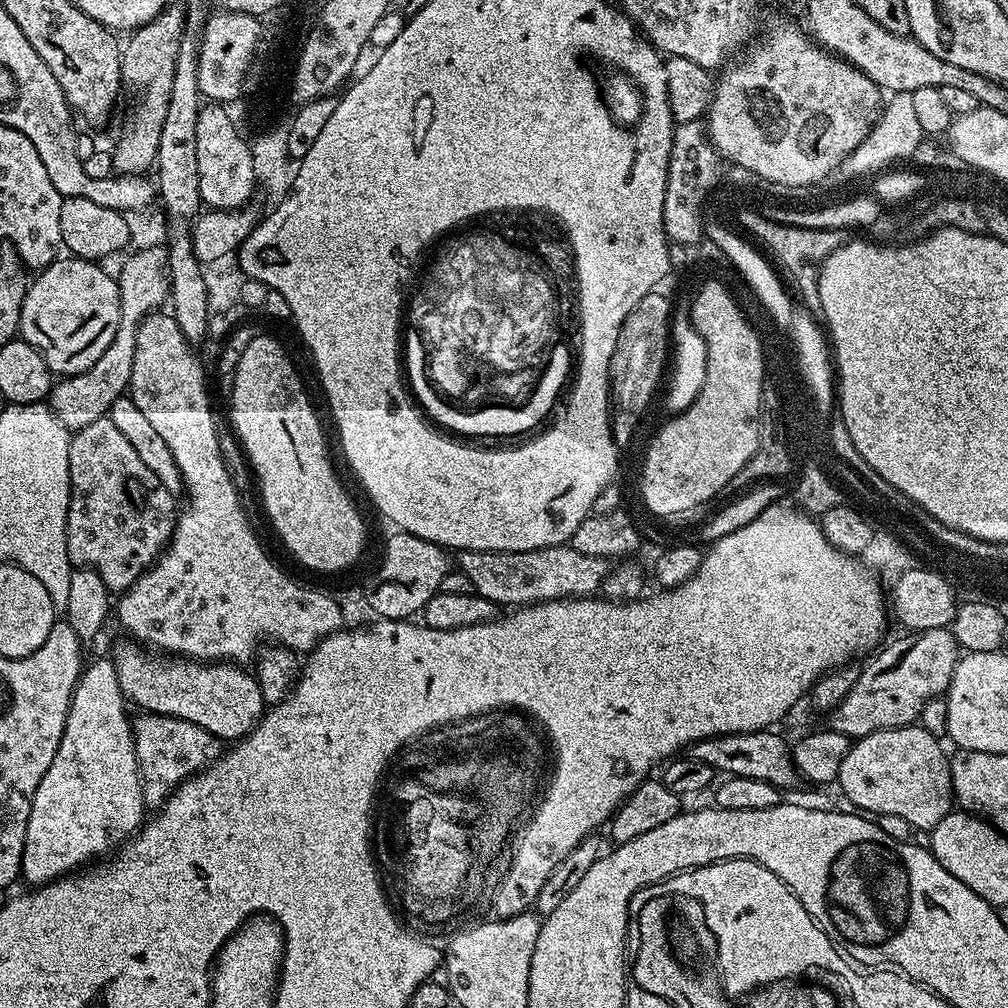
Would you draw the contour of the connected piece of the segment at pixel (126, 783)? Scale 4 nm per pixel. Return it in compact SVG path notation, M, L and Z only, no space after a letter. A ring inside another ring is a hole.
M111 659L96 660L89 668L87 665L81 671L72 692L62 742L58 742L58 754L54 754L50 770L42 774L42 782L38 782L38 790L34 790L30 822L26 822L26 846L22 850L20 876L28 886L49 884L51 880L59 880L75 873L93 863L94 858L119 849L145 823L146 805L127 707L129 705L125 701L124 692L118 686L116 666Z

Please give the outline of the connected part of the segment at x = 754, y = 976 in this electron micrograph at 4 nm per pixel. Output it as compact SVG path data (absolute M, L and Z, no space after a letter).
M721 860L719 864L707 864L705 868L689 868L677 876L669 876L663 881L662 888L667 895L680 896L702 902L708 928L716 939L716 948L720 952L719 979L722 988L729 997L737 998L745 992L751 994L763 990L770 984L779 984L782 980L803 977L803 972L811 968L824 968L825 973L838 974L847 984L856 984L858 978L852 974L853 965L842 955L832 939L816 925L810 914L798 902L798 898L774 874L753 860L743 865L738 860Z

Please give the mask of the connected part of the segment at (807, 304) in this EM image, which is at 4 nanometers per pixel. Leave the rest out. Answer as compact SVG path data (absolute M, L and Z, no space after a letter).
M755 212L752 216L747 215L742 220L746 227L777 256L787 272L794 278L802 296L800 298L801 305L808 310L811 318L817 324L825 325L827 320L817 284L819 265L824 262L829 254L838 250L840 245L845 243L845 233L838 229L804 229L800 226L782 225L764 218L758 212Z

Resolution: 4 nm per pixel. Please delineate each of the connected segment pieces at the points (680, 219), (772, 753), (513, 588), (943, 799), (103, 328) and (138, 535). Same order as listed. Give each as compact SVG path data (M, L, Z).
M704 120L682 122L672 130L672 145L670 146L670 162L666 178L666 198L662 206L664 232L676 236L677 240L694 240L699 232L699 204L704 192L716 180L718 157L714 145L708 138L708 130Z
M776 730L736 732L733 736L715 736L699 740L686 749L686 756L687 759L710 766L713 773L758 778L760 782L770 782L770 786L781 790L794 787L796 780L798 781L796 763L792 761L789 745L784 745L783 738Z
M566 543L521 552L466 550L459 553L458 568L470 578L475 595L498 606L527 606L599 593L608 577L610 564L603 556L582 554L582 550L574 550L571 543Z
M919 726L878 730L869 736L861 736L849 747L846 758L842 758L838 787L844 791L845 798L853 804L849 805L861 813L871 814L876 818L893 816L896 820L905 820L912 828L931 830L954 808L952 775L948 765L950 756L947 751L944 753L940 743L937 736Z
M57 258L49 266L39 273L40 276L28 285L28 292L20 307L20 327L18 329L19 339L24 340L46 362L46 366L53 374L61 377L77 376L79 372L87 372L98 358L114 342L114 334L118 330L120 321L120 291L116 280L108 272L100 269L99 263L79 258Z
M107 418L98 422L90 422L90 426L82 426L77 432L71 433L70 494L72 497L68 503L68 517L66 518L66 550L70 562L76 568L93 568L98 574L98 578L102 578L102 582L108 587L109 593L123 594L130 586L134 586L134 582L144 573L145 567L152 565L160 553L168 547L168 542L172 539L172 532L176 528L177 501L168 493L166 486L162 486L162 482L158 482L158 474L146 470L146 462L142 462L142 458L138 458L138 453L134 450L134 446L130 446L130 441L123 436L122 430L118 430L118 426L114 426L114 422Z

